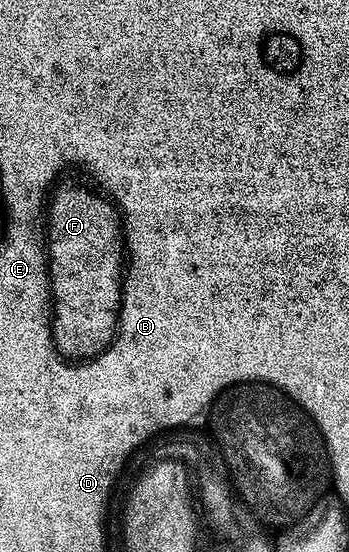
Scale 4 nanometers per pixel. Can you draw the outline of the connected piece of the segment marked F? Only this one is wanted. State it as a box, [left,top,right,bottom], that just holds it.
[38,163,125,361]

